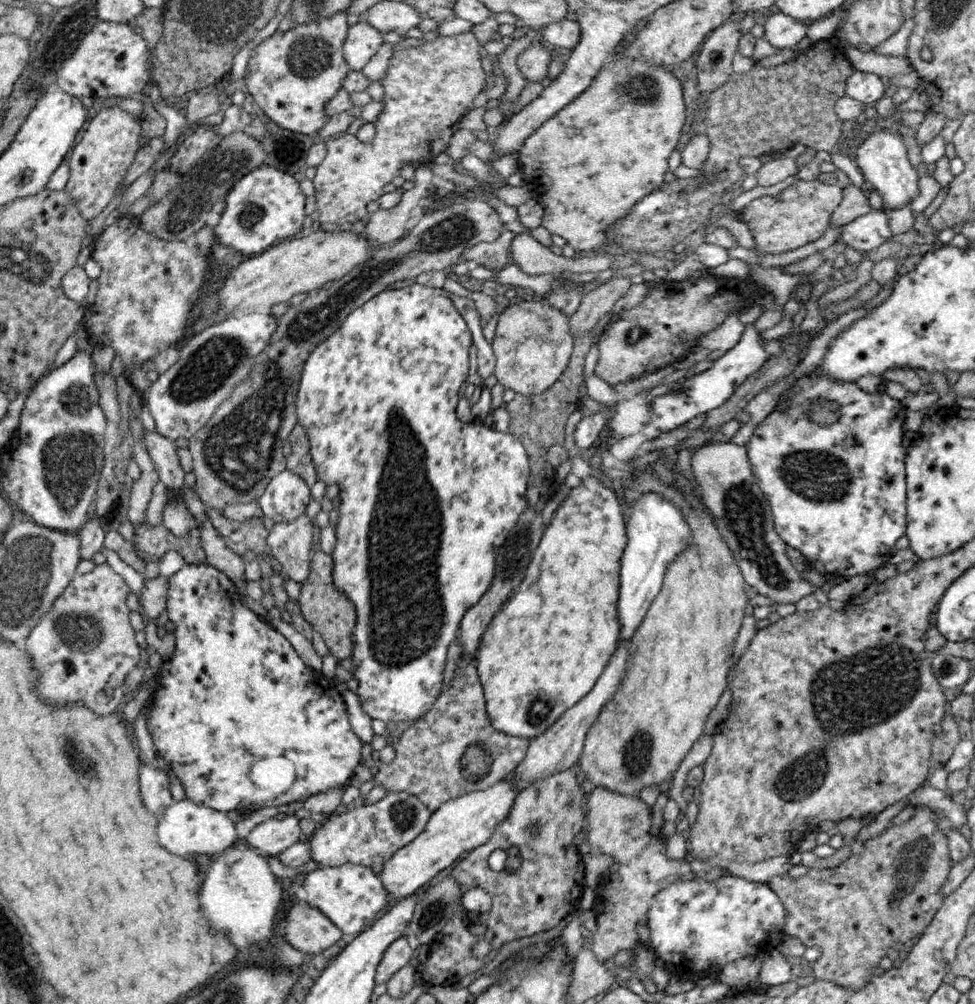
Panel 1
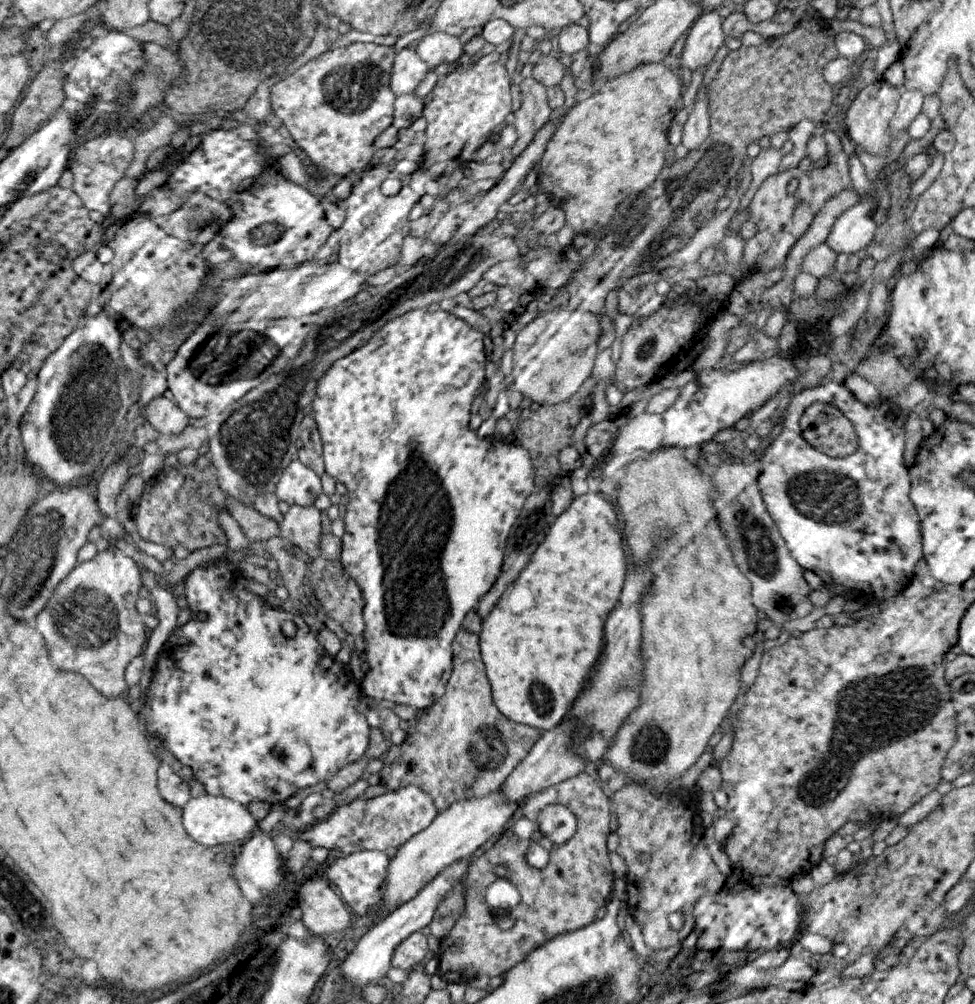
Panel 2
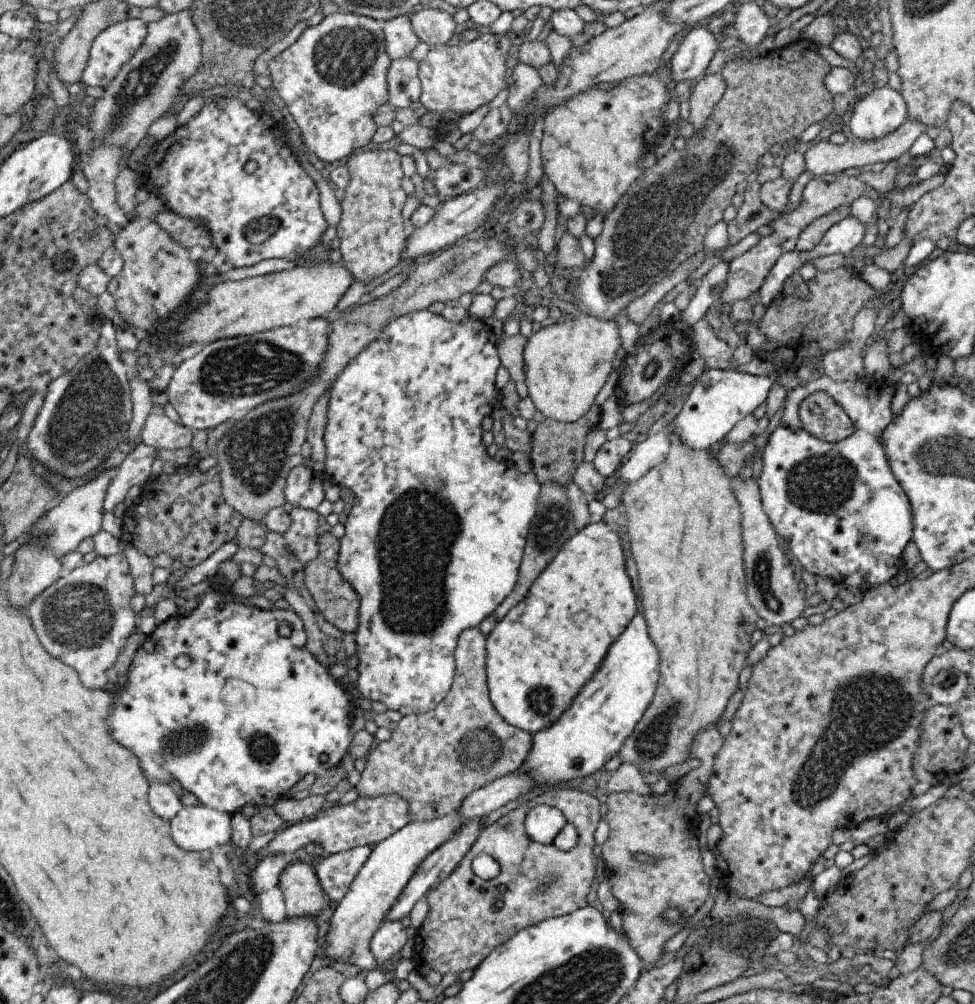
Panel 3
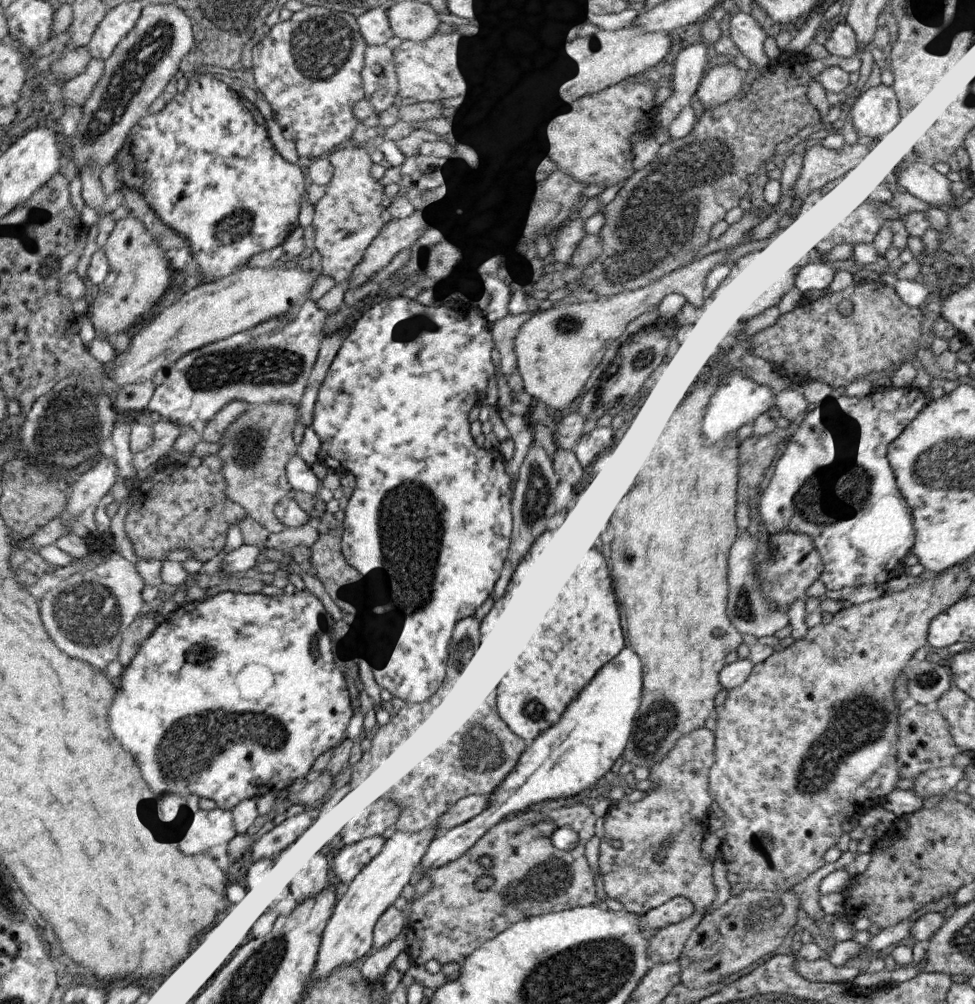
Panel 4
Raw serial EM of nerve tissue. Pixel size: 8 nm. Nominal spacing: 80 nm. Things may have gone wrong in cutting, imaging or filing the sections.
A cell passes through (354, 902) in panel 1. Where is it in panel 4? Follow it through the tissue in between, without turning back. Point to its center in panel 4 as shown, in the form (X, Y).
(349, 862)

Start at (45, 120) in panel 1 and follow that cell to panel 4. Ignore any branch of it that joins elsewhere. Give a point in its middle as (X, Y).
(29, 162)

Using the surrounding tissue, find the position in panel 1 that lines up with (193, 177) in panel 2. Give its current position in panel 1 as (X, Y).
(178, 167)

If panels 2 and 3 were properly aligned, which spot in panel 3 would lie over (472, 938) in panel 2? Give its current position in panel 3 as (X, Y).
(450, 930)

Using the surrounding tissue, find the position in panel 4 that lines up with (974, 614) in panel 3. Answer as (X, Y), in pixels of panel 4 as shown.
(957, 617)

